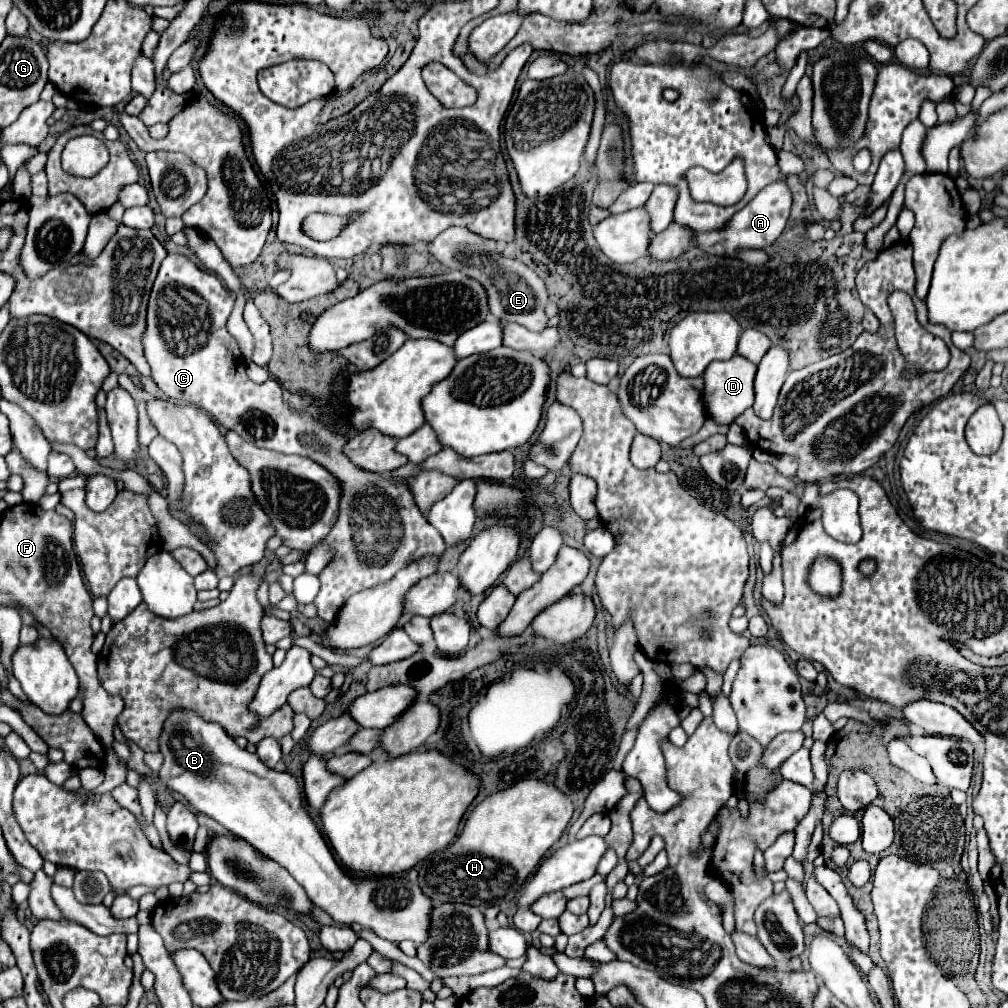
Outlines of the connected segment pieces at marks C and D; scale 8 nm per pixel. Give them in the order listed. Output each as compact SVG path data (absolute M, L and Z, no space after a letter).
M180 252L168 254L152 288L148 328L144 332L144 354L152 366L152 380L168 398L196 404L226 430L240 434L246 442L282 454L306 456L338 480L342 490L338 520L330 534L316 544L334 550L334 558L320 572L320 592L314 600L318 616L332 622L352 594L388 582L398 570L420 556L444 554L442 536L436 530L428 530L428 522L414 522L410 478L424 470L438 470L456 480L480 478L504 482L514 472L514 456L512 452L494 452L464 458L452 448L444 448L438 454L428 456L422 464L408 462L388 474L358 468L344 454L344 446L350 440L346 434L324 424L306 410L292 408L292 404L284 400L278 380L268 378L264 384L256 384L246 376L246 362L238 342L226 330L232 310L234 298L214 274L200 270Z
M736 354L728 362L716 362L710 364L704 372L704 402L708 416L714 418L720 424L732 424L736 416L740 416L746 408L754 404L754 376L756 376L756 364L746 360L744 356Z

